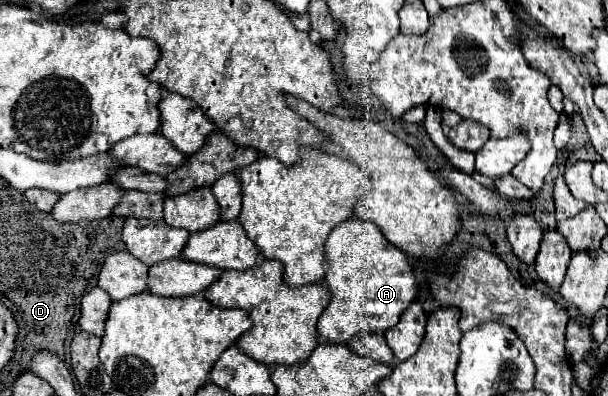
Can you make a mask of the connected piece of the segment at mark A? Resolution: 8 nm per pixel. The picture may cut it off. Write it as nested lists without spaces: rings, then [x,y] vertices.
[[[347,219],[339,223],[327,235],[325,259],[327,259],[325,283],[331,289],[331,301],[317,321],[317,331],[329,343],[347,343],[357,333],[383,333],[391,329],[391,325],[397,325],[401,313],[417,297],[417,281],[411,271],[411,265],[407,263],[405,253],[391,245],[391,241],[387,241],[381,229],[371,221]]]

